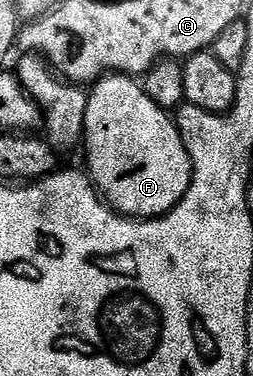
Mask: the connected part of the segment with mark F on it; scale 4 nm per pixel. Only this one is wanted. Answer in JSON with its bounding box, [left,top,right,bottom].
[83,75,192,219]

